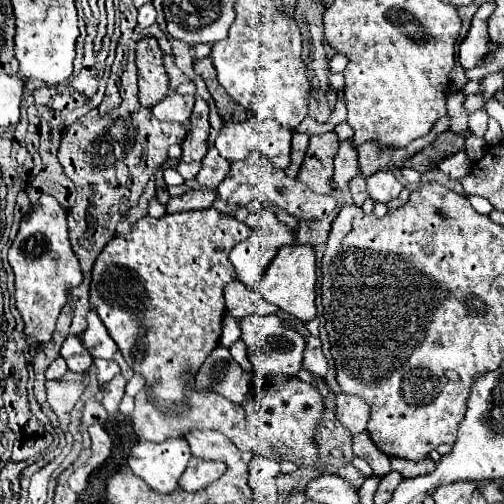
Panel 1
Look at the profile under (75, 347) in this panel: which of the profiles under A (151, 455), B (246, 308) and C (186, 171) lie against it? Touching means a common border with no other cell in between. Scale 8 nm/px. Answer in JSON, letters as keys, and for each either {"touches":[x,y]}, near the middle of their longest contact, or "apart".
{"A":"apart","B":"apart","C":"apart"}

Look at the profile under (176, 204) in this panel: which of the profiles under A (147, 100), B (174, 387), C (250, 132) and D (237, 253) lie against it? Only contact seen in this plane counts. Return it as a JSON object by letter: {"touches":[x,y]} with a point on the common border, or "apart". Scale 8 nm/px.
{"A":"apart","B":{"touches":[188,210]},"C":"apart","D":"apart"}

